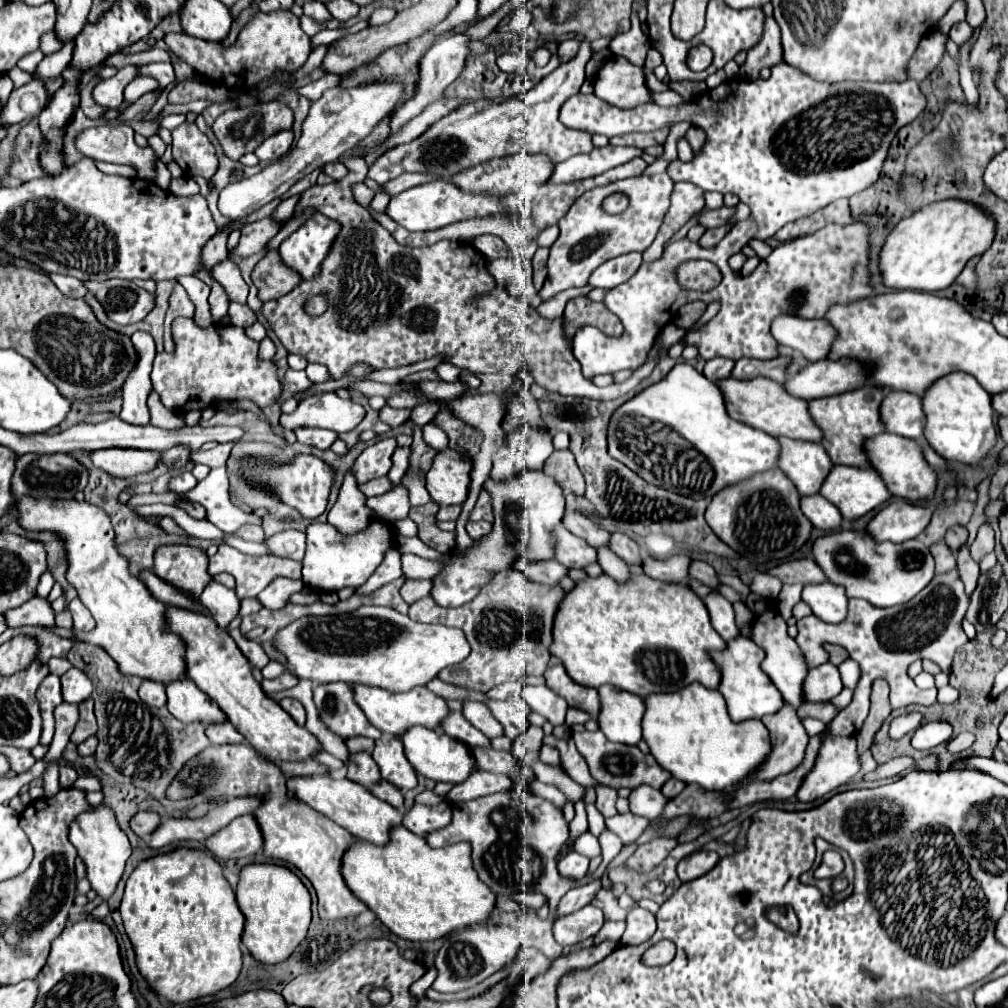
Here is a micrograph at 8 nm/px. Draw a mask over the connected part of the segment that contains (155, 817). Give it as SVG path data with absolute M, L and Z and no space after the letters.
M138 812L138 814L132 818L130 826L132 826L132 830L134 830L140 838L146 838L146 836L150 836L150 834L160 826L160 822L162 822L162 818L160 818L160 814L156 814L156 812Z

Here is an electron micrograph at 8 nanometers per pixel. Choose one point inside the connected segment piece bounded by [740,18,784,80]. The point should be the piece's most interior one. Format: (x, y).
(768, 53)

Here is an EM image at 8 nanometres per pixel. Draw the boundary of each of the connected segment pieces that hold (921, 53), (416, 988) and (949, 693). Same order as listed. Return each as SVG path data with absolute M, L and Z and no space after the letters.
M932 32L922 38L918 52L910 62L912 80L924 80L938 68L942 56L946 52L946 42L948 42L948 36L942 32Z
M430 968L430 970L420 978L420 980L416 980L416 982L412 984L412 988L410 988L412 994L414 994L416 998L422 998L422 996L426 994L426 990L432 986L432 982L436 980L436 974L438 974L436 968Z
M950 685L938 689L937 701L939 703L947 704L955 702L959 697L959 692Z

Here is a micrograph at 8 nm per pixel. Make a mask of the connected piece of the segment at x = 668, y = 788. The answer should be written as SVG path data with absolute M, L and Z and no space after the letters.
M670 778L664 786L662 786L662 792L664 792L664 796L666 798L674 798L674 796L678 796L682 790L684 790L684 782L680 782L680 780L676 780L676 778Z

